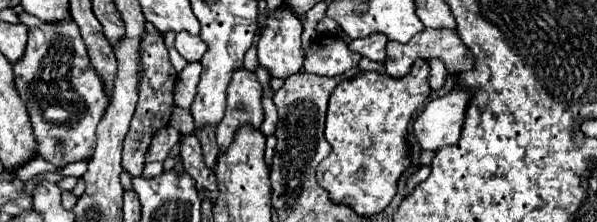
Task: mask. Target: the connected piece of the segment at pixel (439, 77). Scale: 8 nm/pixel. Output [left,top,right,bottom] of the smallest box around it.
[429,60,447,90]

